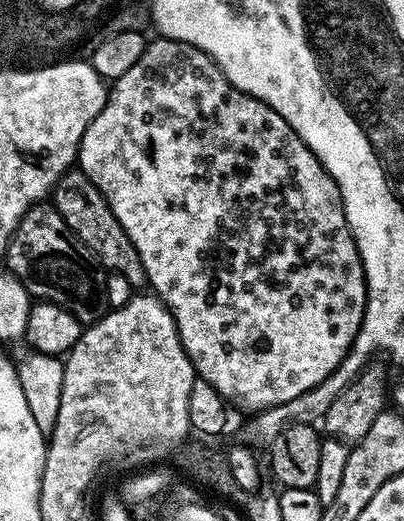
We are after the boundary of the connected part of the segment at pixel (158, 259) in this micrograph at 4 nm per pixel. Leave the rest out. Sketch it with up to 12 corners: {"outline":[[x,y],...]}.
{"outline":[[151,38],[76,163],[197,378],[320,385],[366,273],[330,174]]}

